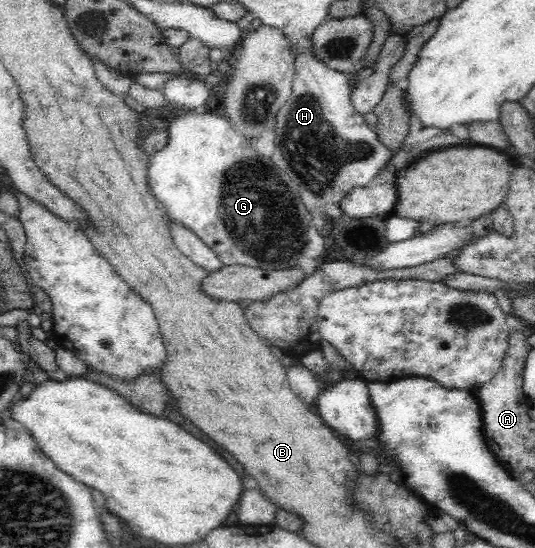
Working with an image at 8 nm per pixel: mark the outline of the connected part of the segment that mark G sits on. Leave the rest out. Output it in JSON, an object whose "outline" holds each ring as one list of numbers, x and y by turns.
{"outline":[[208,109,205,112,184,112,175,115,168,120,168,142,160,150,149,154,150,163,147,164,147,187,150,188,151,195,159,202,159,206,164,209,168,217,176,219,181,226,194,231,194,234,208,247,215,252,223,265,244,265,257,269,268,270,288,270,300,266,304,258,317,259,324,252,323,240,314,230,312,216,308,213,301,200,298,185,295,181,290,182,286,173,272,161,271,157,259,157,256,149,241,133,231,127,226,117,211,113]]}

